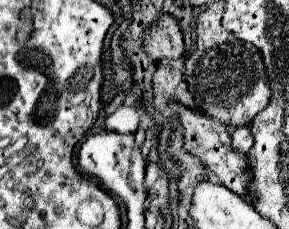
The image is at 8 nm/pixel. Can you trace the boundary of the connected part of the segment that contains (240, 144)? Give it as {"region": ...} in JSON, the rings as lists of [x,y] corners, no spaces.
{"region":[[[237,128],[233,134],[231,134],[231,140],[233,140],[233,150],[237,152],[247,152],[251,146],[253,146],[253,136],[249,132],[249,128]]]}

